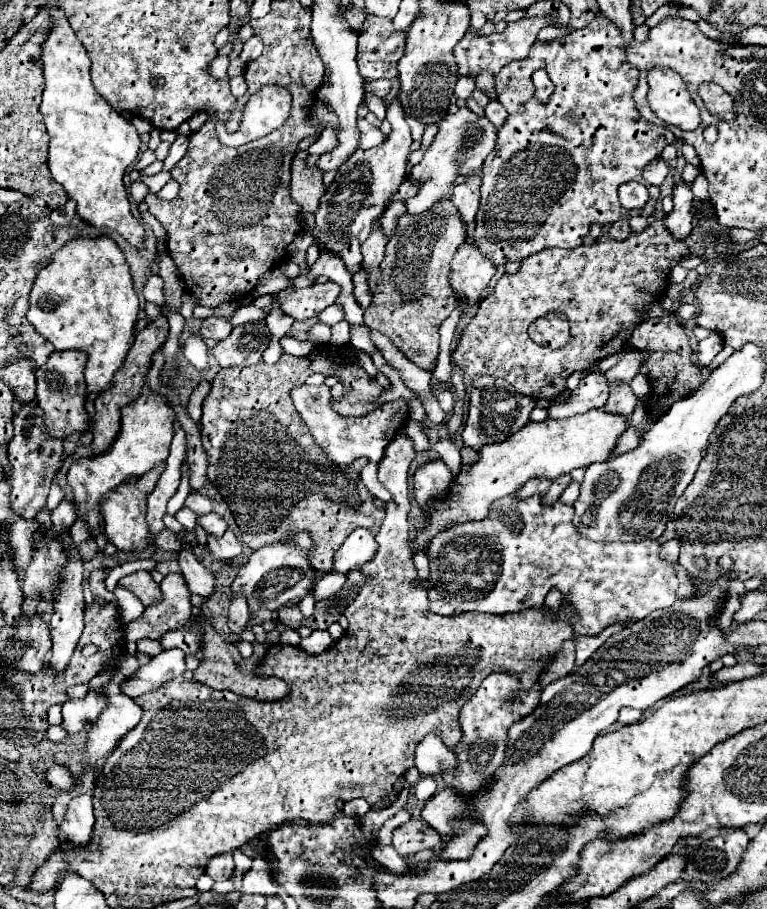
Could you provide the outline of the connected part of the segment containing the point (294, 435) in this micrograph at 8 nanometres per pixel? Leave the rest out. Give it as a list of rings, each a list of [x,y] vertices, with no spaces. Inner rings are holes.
[[[316,345],[308,357],[298,359],[284,353],[276,365],[268,365],[260,361],[258,365],[252,367],[220,369],[212,379],[210,393],[202,403],[200,433],[202,433],[202,447],[208,455],[208,479],[228,503],[236,519],[236,525],[240,529],[242,541],[250,549],[260,549],[266,543],[288,539],[292,533],[310,531],[316,543],[310,561],[314,563],[316,571],[330,573],[334,563],[334,553],[340,549],[346,537],[356,527],[366,527],[372,535],[376,535],[386,511],[374,503],[374,495],[364,487],[360,479],[360,471],[368,459],[356,459],[346,467],[338,467],[336,463],[330,463],[328,455],[314,441],[314,437],[308,435],[308,427],[298,417],[290,399],[290,391],[304,385],[304,381],[312,373],[322,373],[322,375],[336,373],[336,377],[342,381],[346,393],[342,393],[340,399],[333,399],[332,408],[343,416],[366,415],[382,405],[376,401],[382,389],[374,385],[368,373],[358,365],[356,353],[346,349],[336,349],[330,345]]]

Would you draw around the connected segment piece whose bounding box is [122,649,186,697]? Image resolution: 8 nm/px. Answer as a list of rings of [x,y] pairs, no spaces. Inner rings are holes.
[[[168,649],[168,651],[152,657],[148,665],[142,665],[134,677],[130,677],[122,683],[122,691],[128,693],[130,697],[142,695],[142,691],[154,691],[154,687],[160,687],[162,683],[166,683],[186,671],[184,657],[186,657],[186,653],[178,651],[178,649]]]

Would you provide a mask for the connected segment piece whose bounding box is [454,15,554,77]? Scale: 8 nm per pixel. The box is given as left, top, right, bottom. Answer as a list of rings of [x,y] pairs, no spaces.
[[[554,15],[550,17],[524,17],[520,21],[514,21],[514,23],[508,23],[508,27],[502,31],[502,33],[492,33],[488,37],[476,37],[474,31],[468,31],[466,37],[456,45],[454,49],[454,57],[456,57],[456,63],[458,63],[458,73],[460,75],[478,75],[482,69],[488,69],[492,73],[498,73],[504,65],[512,63],[512,61],[518,61],[518,59],[524,59],[528,57],[528,51],[530,51],[530,45],[536,41],[536,35],[542,27],[548,25],[548,21],[552,19]]]

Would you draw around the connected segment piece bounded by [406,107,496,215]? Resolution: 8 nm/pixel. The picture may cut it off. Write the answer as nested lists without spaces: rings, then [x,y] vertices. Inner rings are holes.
[[[460,107],[458,113],[446,115],[440,123],[440,129],[432,145],[426,149],[424,159],[410,171],[410,177],[414,181],[422,181],[422,185],[418,195],[406,201],[408,213],[418,215],[422,211],[428,211],[438,199],[446,197],[454,185],[454,179],[472,169],[480,169],[488,153],[494,149],[494,145],[496,145],[496,127],[486,117],[472,113],[468,107]]]

